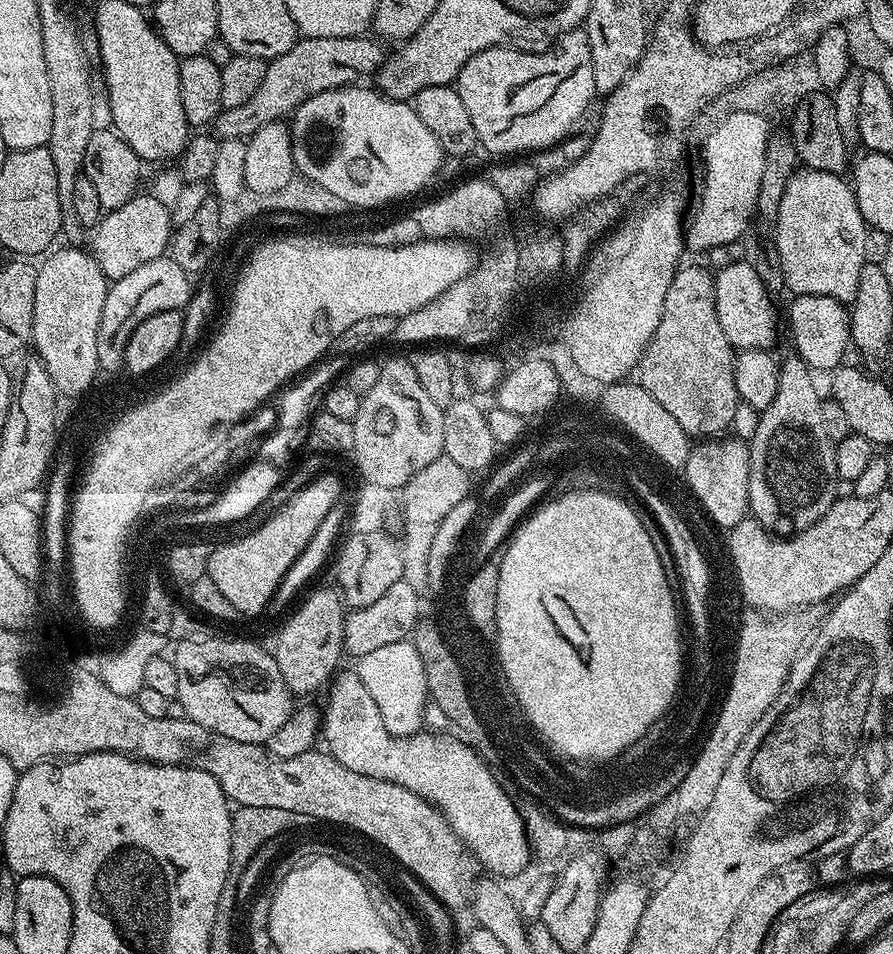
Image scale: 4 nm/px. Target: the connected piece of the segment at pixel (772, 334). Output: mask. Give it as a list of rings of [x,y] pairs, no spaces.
[[[747,259],[734,262],[733,265],[719,269],[715,273],[714,302],[718,314],[718,326],[722,326],[722,334],[726,334],[726,338],[731,342],[733,349],[763,348],[768,350],[773,347],[771,344],[776,340],[776,314],[772,306],[773,297],[762,282],[757,265],[750,263]]]

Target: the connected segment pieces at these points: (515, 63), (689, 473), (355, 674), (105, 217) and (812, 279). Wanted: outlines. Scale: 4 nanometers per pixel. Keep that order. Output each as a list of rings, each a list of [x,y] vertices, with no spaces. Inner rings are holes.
[[[583,27],[570,30],[559,36],[550,50],[542,52],[522,52],[511,46],[482,50],[462,66],[454,87],[470,113],[470,122],[474,122],[474,134],[481,149],[508,158],[511,152],[532,154],[537,149],[551,148],[573,131],[572,123],[587,110],[592,96],[597,95],[587,31]]]
[[[708,438],[691,449],[688,461],[684,463],[682,475],[688,479],[694,495],[700,499],[702,507],[708,511],[708,516],[716,524],[721,524],[724,530],[733,528],[739,520],[749,515],[748,510],[748,479],[750,478],[750,458],[748,457],[748,444],[735,438]]]
[[[352,670],[352,672],[341,671],[339,675],[335,677],[327,685],[326,693],[328,692],[328,701],[322,704],[322,740],[326,745],[327,751],[338,762],[342,762],[342,766],[346,766],[346,770],[352,770],[354,774],[360,774],[363,778],[367,778],[369,781],[376,780],[388,780],[392,784],[402,786],[406,790],[410,790],[414,794],[418,794],[424,799],[427,804],[433,804],[440,813],[446,818],[446,822],[463,838],[464,845],[472,852],[472,855],[476,857],[477,861],[481,865],[484,864],[489,868],[491,875],[496,878],[505,878],[504,876],[516,876],[524,867],[528,864],[528,859],[533,859],[534,853],[528,843],[528,831],[524,828],[524,818],[521,809],[516,809],[514,801],[508,797],[509,789],[505,785],[500,784],[496,780],[494,772],[479,762],[479,754],[475,750],[466,747],[458,740],[453,740],[444,734],[437,734],[435,731],[421,730],[413,734],[413,736],[395,736],[390,734],[390,730],[386,730],[386,726],[382,722],[382,714],[378,714],[378,705],[374,702],[374,697],[371,696],[370,690],[366,690],[366,682],[362,682],[359,671]]]
[[[137,194],[126,206],[105,211],[90,236],[90,251],[109,282],[126,278],[126,274],[161,259],[169,251],[174,235],[174,221],[169,205],[153,194]]]
[[[804,168],[792,173],[778,206],[774,247],[789,293],[826,294],[826,298],[852,302],[868,255],[870,229],[856,205],[851,183],[835,172]]]

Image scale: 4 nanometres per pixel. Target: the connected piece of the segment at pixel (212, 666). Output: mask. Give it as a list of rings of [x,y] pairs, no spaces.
[[[210,636],[204,642],[178,642],[174,654],[172,653],[172,661],[175,669],[178,673],[178,694],[177,705],[180,704],[182,710],[181,713],[189,720],[192,720],[206,729],[208,732],[222,734],[223,737],[232,738],[238,742],[250,742],[251,744],[263,745],[277,732],[282,726],[289,720],[294,711],[294,700],[292,693],[289,691],[285,684],[285,680],[282,678],[281,671],[278,669],[278,662],[275,655],[268,649],[268,651],[254,642],[248,640],[236,640],[234,638],[216,638],[216,636]]]

